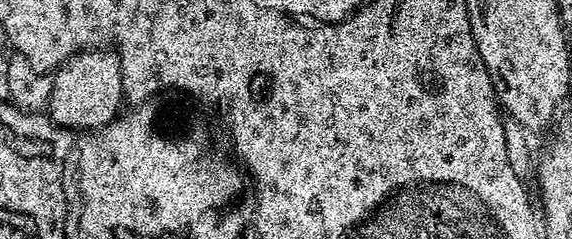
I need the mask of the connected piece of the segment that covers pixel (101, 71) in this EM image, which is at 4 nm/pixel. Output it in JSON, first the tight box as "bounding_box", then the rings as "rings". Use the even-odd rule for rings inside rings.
{"bounding_box":[46,47,124,131],"rings":[[[96,47],[84,49],[82,53],[74,53],[64,65],[59,66],[52,76],[52,94],[49,95],[46,112],[52,121],[60,129],[73,129],[76,131],[94,131],[102,125],[108,125],[110,121],[120,116],[124,108],[123,96],[123,72],[119,55],[111,47]]]}

